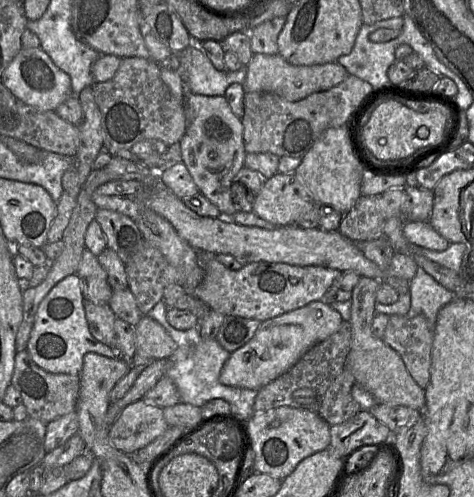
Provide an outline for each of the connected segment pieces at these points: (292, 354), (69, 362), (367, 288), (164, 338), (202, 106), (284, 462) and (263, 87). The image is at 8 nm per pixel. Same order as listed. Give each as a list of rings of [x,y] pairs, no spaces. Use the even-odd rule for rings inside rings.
[[[321,300],[266,320],[247,344],[231,353],[219,381],[230,387],[259,390],[288,372],[309,349],[334,334],[342,322],[341,314]]]
[[[76,274],[58,282],[39,304],[26,351],[38,367],[53,374],[80,375],[87,353],[94,352],[109,358],[120,357],[116,347],[103,344],[90,333],[82,284]]]
[[[361,277],[351,291],[352,342],[346,359],[346,367],[353,374],[355,382],[374,396],[378,403],[403,405],[423,411],[426,405],[425,389],[421,388],[412,378],[401,356],[383,339],[373,334],[372,323],[376,315],[376,293],[379,286],[378,280]]]
[[[142,316],[135,327],[136,353],[150,361],[168,359],[177,349],[177,343],[156,320]]]
[[[186,92],[186,131],[179,146],[182,163],[187,167],[199,193],[210,200],[221,216],[232,218],[238,211],[232,200],[231,186],[237,173],[245,167],[243,124],[231,110],[224,96],[205,96]]]
[[[283,406],[265,412],[254,412],[248,420],[254,452],[253,472],[285,479],[303,459],[330,446],[330,427],[317,412],[302,408]]]
[[[254,54],[246,66],[247,76],[243,84],[246,92],[269,92],[289,101],[298,101],[312,93],[328,90],[340,84],[348,71],[337,62],[317,65],[293,65],[279,54]]]

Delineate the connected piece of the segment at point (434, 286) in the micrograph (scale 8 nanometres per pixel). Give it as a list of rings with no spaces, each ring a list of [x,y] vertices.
[[[418,267],[415,277],[410,281],[411,307],[408,317],[423,315],[434,327],[439,310],[451,303],[455,294],[439,284],[422,267]]]

